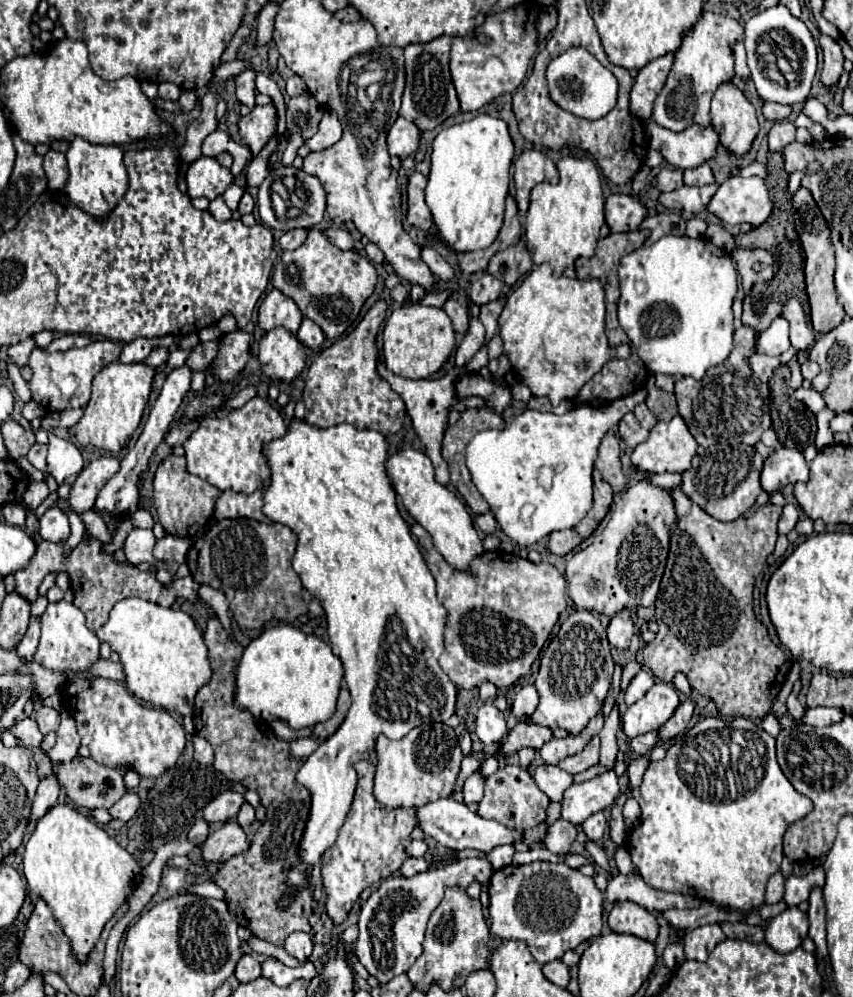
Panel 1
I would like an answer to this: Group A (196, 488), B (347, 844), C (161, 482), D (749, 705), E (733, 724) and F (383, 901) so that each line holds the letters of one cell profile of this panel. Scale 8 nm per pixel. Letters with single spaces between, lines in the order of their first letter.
A C
B
D
E
F

